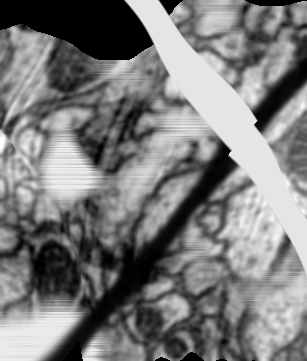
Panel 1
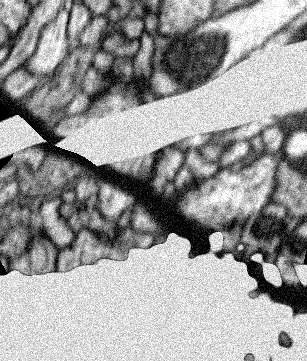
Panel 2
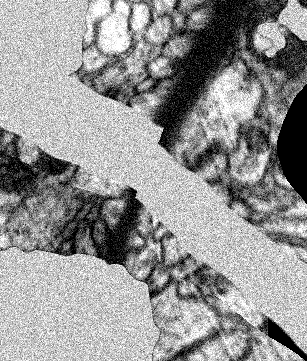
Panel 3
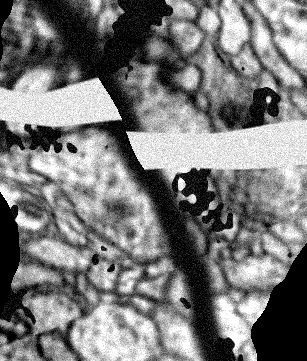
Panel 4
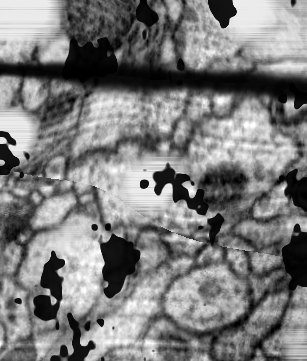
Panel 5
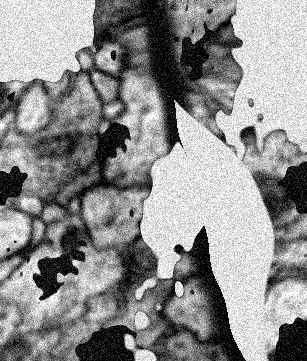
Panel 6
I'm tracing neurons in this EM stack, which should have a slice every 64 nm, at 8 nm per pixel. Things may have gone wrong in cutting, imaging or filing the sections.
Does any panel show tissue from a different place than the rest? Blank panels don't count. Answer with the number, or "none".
none

